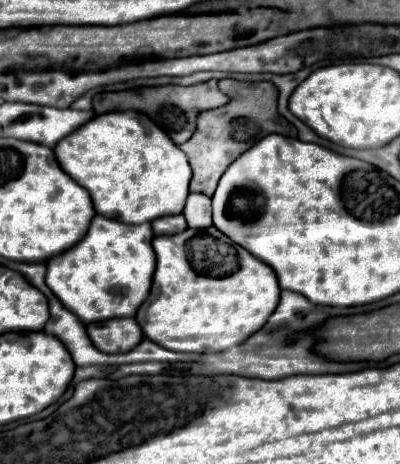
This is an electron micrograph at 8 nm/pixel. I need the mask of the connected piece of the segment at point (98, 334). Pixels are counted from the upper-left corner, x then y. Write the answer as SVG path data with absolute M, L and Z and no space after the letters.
M116 318L100 324L88 324L88 336L100 352L120 354L134 350L144 334L134 318Z

